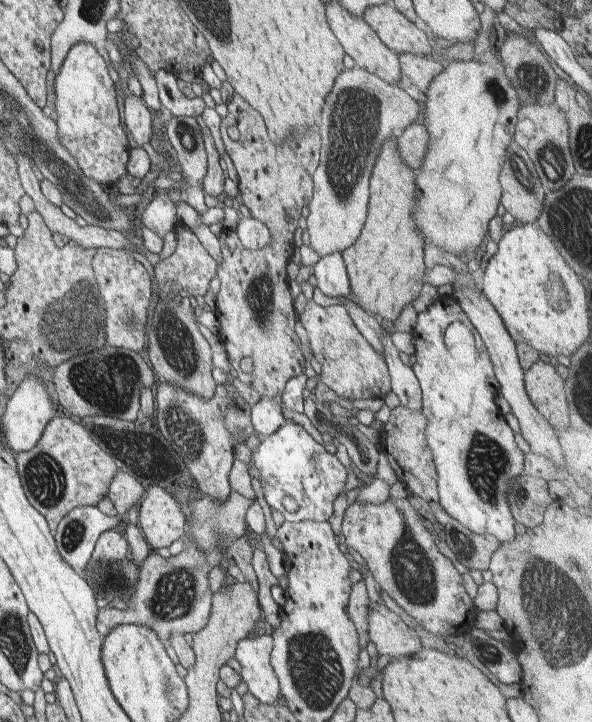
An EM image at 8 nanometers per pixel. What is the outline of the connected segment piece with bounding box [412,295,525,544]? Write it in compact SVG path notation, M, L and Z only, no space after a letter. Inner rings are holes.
M453 295L440 296L426 310L419 312L412 334L416 348L413 371L418 377L422 390L423 412L428 420L426 438L438 472L440 506L473 533L492 535L502 544L513 542L518 535L514 531L515 520L508 510L506 494L510 482L523 472L525 453L516 446L514 433L506 423L505 415L494 403L494 397L499 393L499 385L486 345ZM454 321L462 322L474 334L478 364L472 366L470 372L462 372L462 368L454 364L454 356L450 355L445 344L446 328Z

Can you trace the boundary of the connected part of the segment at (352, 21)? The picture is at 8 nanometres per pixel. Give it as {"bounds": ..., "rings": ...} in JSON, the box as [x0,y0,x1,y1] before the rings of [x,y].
{"bounds":[328,2,400,85],"rings":[[[338,2],[328,4],[328,22],[334,32],[334,36],[345,50],[345,54],[354,59],[355,65],[361,69],[367,70],[370,74],[379,76],[390,85],[396,85],[400,80],[400,61],[399,55],[390,50],[386,44],[380,40],[380,37],[370,28],[370,25],[360,16],[348,14],[342,10]]]}

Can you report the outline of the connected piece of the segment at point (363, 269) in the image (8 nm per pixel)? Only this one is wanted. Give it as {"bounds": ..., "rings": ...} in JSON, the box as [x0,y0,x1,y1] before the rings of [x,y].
{"bounds":[341,137,426,325],"rings":[[[396,137],[382,145],[370,178],[368,218],[353,245],[341,252],[345,262],[352,301],[385,325],[395,321],[404,307],[420,296],[426,281],[424,238],[412,222],[414,170],[402,160]]]}

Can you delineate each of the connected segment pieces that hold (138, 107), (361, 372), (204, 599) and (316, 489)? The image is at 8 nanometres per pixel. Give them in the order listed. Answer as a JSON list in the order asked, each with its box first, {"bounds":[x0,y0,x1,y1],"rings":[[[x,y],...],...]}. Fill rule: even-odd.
[{"bounds":[124,92,153,147],"rings":[[[128,92],[124,101],[124,126],[139,147],[148,147],[153,136],[152,115],[142,98]]]},{"bounds":[299,299,391,401],"rings":[[[308,299],[299,318],[308,333],[310,350],[322,366],[320,378],[338,397],[349,401],[384,397],[391,389],[385,356],[378,354],[356,328],[344,305],[320,306]]]},{"bounds":[96,536,213,648],"rings":[[[185,536],[185,548],[176,555],[163,558],[150,552],[140,567],[138,584],[126,603],[124,610],[115,609],[107,605],[98,610],[96,628],[106,637],[113,628],[121,624],[144,625],[152,628],[166,648],[170,636],[174,634],[194,634],[202,630],[208,622],[211,611],[213,592],[208,584],[212,567],[208,566],[204,550],[196,546],[194,538]]]},{"bounds":[249,423,348,522],"rings":[[[295,423],[280,426],[274,434],[261,438],[260,444],[252,449],[249,466],[254,466],[262,478],[261,487],[264,500],[272,510],[278,510],[286,521],[326,522],[332,516],[333,503],[344,490],[348,479],[346,468],[336,454],[328,452],[302,427]],[[285,496],[292,496],[297,503],[295,513],[282,506]]]}]

